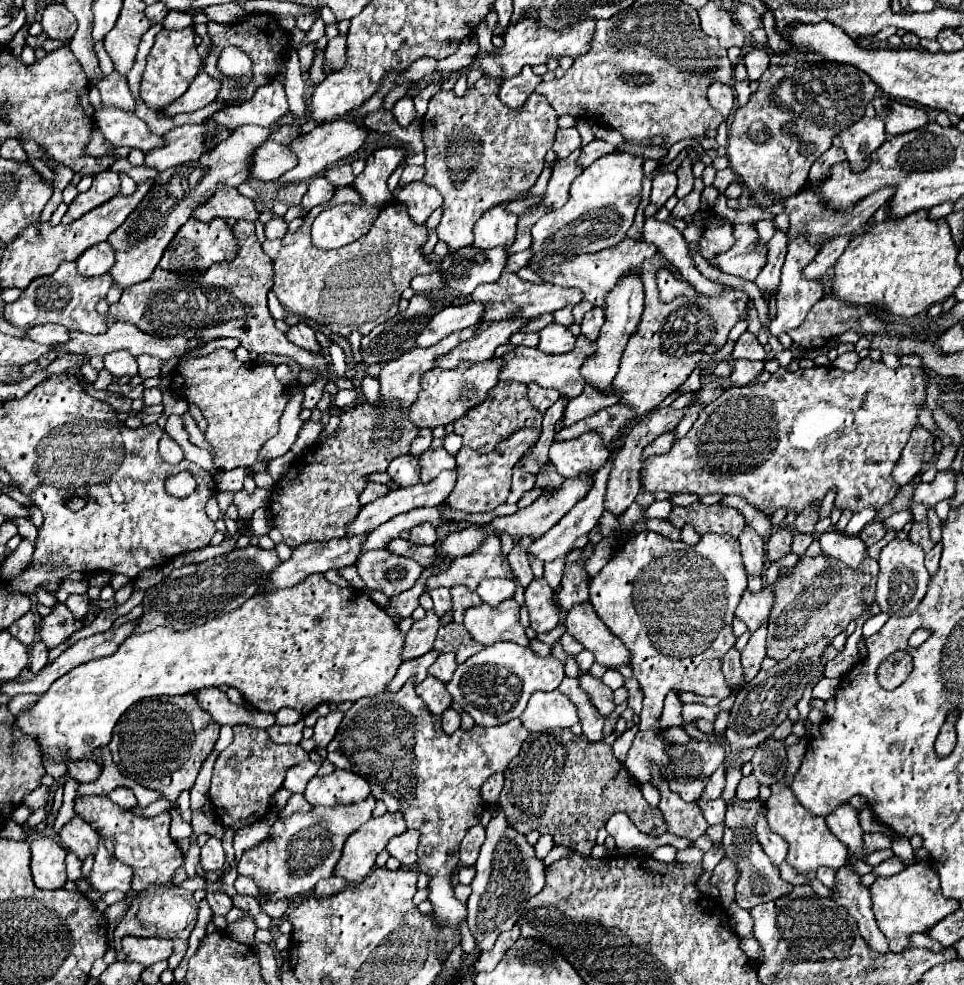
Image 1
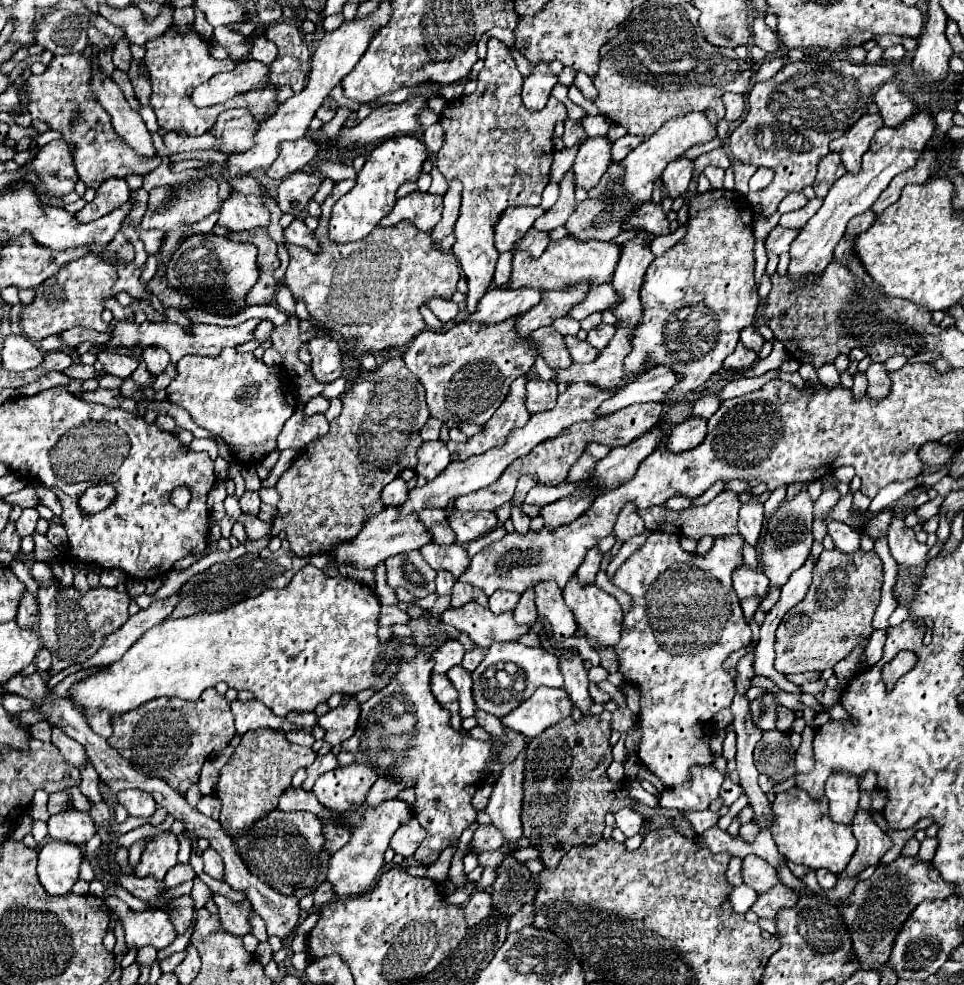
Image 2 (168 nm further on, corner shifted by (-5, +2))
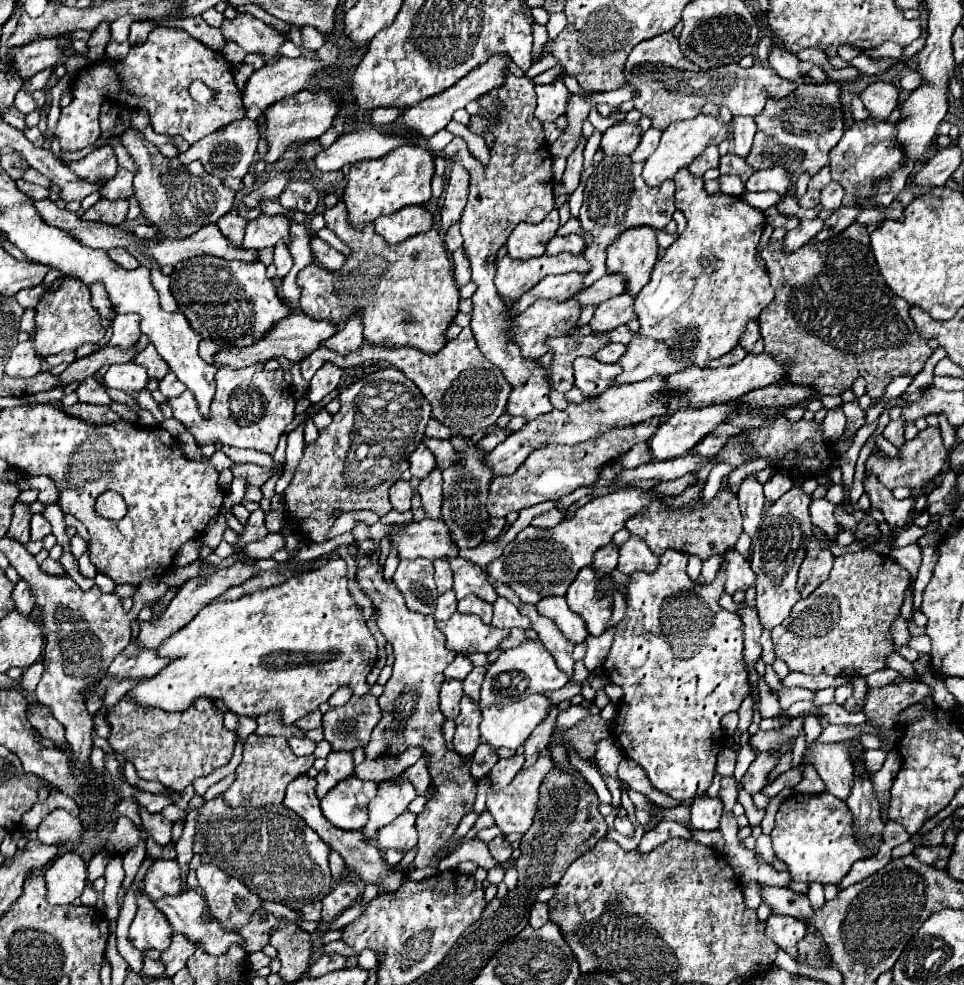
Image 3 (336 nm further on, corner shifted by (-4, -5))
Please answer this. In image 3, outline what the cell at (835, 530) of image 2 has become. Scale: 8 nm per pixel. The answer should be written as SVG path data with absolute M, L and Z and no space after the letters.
M812 497L812 501L810 501L810 519L812 519L814 527L822 529L830 537L836 537L838 523L834 519L834 503L830 503L826 497L820 497L820 499Z

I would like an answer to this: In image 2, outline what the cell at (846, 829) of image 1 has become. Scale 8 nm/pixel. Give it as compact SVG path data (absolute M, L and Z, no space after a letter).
M833 774L825 784L825 798L829 800L829 816L851 826L859 802L859 780L853 774Z

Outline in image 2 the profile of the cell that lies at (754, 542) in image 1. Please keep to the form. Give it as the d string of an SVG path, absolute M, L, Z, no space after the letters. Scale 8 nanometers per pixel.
M749 502L741 506L739 512L739 534L745 538L747 544L757 546L759 534L761 534L761 524L763 524L763 504L759 502Z

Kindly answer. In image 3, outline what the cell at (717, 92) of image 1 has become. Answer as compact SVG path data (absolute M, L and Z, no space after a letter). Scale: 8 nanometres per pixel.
M734 117L734 127L732 127L732 141L734 141L734 151L740 157L746 157L752 147L752 139L756 133L756 123L752 117Z

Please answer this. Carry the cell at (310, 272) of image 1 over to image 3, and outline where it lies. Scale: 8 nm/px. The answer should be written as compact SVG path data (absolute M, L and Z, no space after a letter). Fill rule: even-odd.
M344 201L324 213L326 227L334 231L352 251L340 271L308 265L298 275L302 287L300 309L312 319L332 319L342 325L336 313L362 313L364 339L374 345L408 345L424 353L438 353L446 343L446 329L458 313L458 285L452 275L452 261L436 229L418 233L398 245L388 245L374 229L352 229ZM410 317L412 323L404 319Z

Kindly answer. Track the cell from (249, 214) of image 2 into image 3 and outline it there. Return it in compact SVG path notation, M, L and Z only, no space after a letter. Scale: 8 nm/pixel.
M262 215L246 225L244 245L248 249L274 247L278 241L290 241L290 223L286 217L268 217Z

